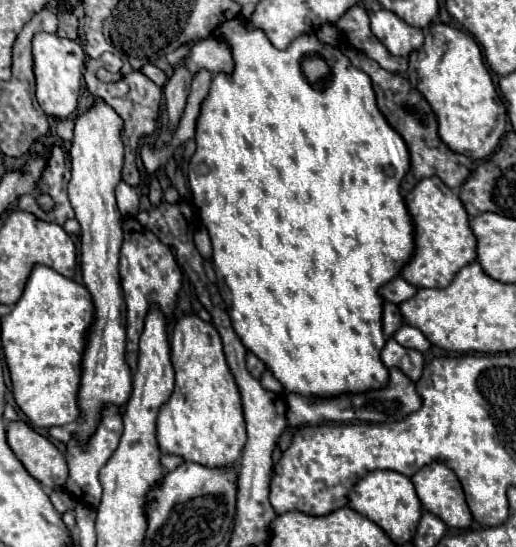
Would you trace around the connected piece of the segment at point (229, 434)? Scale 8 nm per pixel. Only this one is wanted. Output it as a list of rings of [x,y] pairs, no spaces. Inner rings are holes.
[[[184,315],[174,325],[170,345],[176,381],[170,399],[160,407],[158,415],[158,443],[162,453],[174,453],[184,457],[186,461],[194,461],[206,467],[234,465],[240,459],[242,447],[246,443],[246,423],[242,415],[240,393],[234,383],[234,375],[228,369],[218,331],[210,323],[202,321],[198,315]]]

